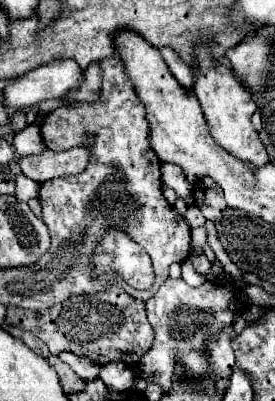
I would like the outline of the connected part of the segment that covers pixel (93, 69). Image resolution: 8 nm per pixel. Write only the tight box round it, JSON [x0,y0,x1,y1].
[64,64,100,102]

